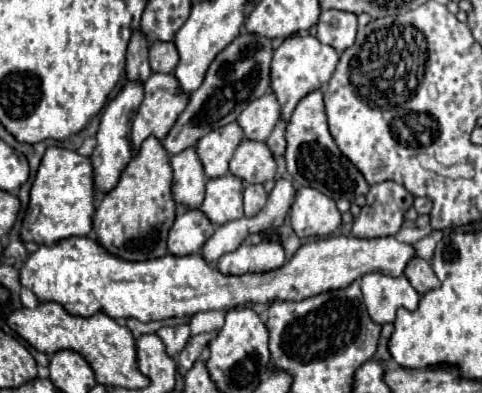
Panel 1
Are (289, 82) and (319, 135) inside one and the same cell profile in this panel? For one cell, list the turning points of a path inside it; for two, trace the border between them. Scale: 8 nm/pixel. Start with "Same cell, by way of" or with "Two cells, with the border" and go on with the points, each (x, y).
Two cells, with the border (282, 158), (286, 150), (285, 130), (288, 117), (291, 117), (295, 106), (301, 101), (301, 98), (312, 92), (312, 89), (324, 90)

